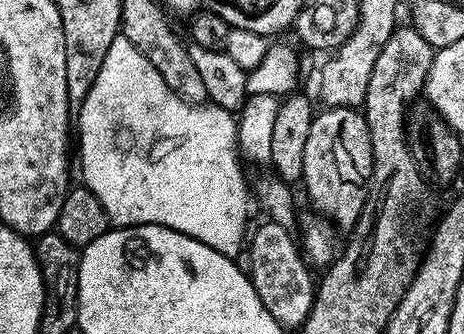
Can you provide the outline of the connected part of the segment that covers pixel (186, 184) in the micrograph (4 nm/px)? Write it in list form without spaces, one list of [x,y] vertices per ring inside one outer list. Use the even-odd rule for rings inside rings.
[[[123,37],[111,41],[111,49],[107,49],[107,57],[103,57],[103,69],[99,69],[99,77],[95,77],[95,81],[91,85],[91,93],[87,93],[87,97],[82,103],[81,112],[75,116],[75,139],[76,142],[77,139],[81,142],[81,175],[85,178],[82,179],[83,185],[87,189],[91,189],[91,193],[95,193],[95,197],[99,197],[99,205],[103,205],[110,224],[114,228],[138,227],[144,223],[163,225],[167,229],[175,229],[195,241],[203,241],[203,245],[207,245],[211,249],[230,257],[234,257],[241,248],[246,246],[245,226],[249,223],[251,187],[250,184],[249,187],[245,184],[245,175],[241,172],[240,161],[237,160],[237,143],[241,146],[242,153],[251,162],[268,165],[271,161],[271,136],[275,125],[275,116],[279,114],[279,105],[281,104],[281,99],[278,97],[284,97],[296,92],[298,90],[297,82],[301,79],[301,59],[297,56],[296,49],[289,43],[277,42],[281,41],[270,42],[267,57],[263,57],[263,61],[259,61],[259,65],[254,71],[248,72],[247,89],[253,94],[246,98],[245,104],[242,105],[239,114],[235,118],[234,112],[222,107],[194,105],[183,101],[171,90],[167,85],[167,81],[163,81],[163,77],[159,77],[159,69],[155,69],[155,65],[151,65],[151,61],[147,61],[147,57],[143,57],[143,53],[139,53],[139,49],[135,49],[135,45],[131,45],[131,41],[127,41]]]

